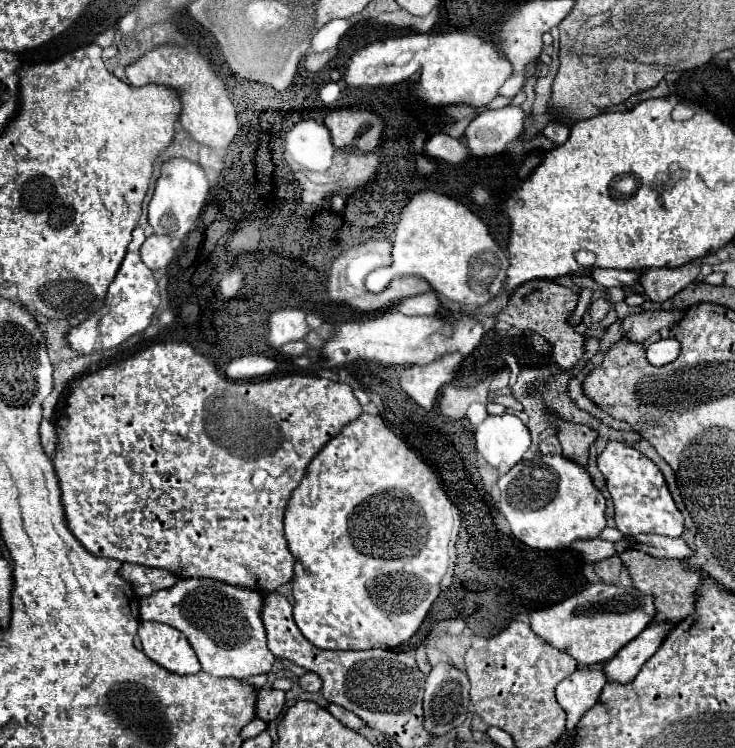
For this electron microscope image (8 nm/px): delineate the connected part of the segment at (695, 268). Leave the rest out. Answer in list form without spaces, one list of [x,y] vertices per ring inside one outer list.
[[[687,263],[677,269],[647,269],[641,275],[641,285],[651,301],[667,301],[687,285],[691,285],[699,275],[699,263]]]

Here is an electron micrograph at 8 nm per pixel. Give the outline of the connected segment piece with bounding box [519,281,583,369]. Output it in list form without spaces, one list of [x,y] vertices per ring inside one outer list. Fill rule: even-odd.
[[[529,281],[519,287],[519,301],[527,301],[527,317],[531,317],[531,329],[543,325],[543,337],[553,345],[553,359],[561,369],[573,367],[583,355],[583,337],[567,323],[569,313],[577,305],[577,295],[555,281]]]

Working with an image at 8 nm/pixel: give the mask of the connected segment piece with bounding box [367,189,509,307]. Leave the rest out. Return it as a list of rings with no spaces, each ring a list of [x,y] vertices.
[[[413,193],[401,209],[393,237],[393,263],[367,277],[367,289],[382,292],[396,277],[423,277],[439,295],[461,307],[481,307],[501,293],[505,271],[509,267],[505,251],[491,239],[487,225],[461,201],[437,193]]]

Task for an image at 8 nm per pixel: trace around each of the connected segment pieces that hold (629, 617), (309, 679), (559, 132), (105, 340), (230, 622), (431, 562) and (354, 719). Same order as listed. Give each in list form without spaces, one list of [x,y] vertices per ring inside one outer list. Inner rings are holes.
[[[595,583],[585,587],[573,599],[567,598],[529,615],[531,631],[555,649],[569,653],[581,665],[603,663],[615,657],[615,653],[633,641],[653,619],[653,597],[643,595],[637,589],[623,589],[619,585]]]
[[[305,673],[301,679],[299,679],[299,683],[301,683],[301,687],[305,689],[305,691],[321,691],[321,679],[319,679],[319,675],[315,675],[315,673]]]
[[[551,121],[545,129],[543,129],[543,135],[549,137],[549,139],[555,139],[557,145],[561,145],[567,137],[569,137],[569,127],[567,125],[561,125],[561,123],[555,123]]]
[[[135,227],[133,239],[125,253],[125,259],[123,259],[113,283],[109,285],[105,305],[101,309],[97,309],[93,315],[89,315],[85,321],[81,321],[79,325],[67,329],[65,343],[75,353],[91,355],[91,353],[101,353],[101,351],[113,349],[113,347],[125,343],[127,339],[131,339],[133,335],[143,333],[151,325],[151,321],[159,309],[161,297],[159,297],[159,287],[153,277],[153,271],[139,257],[139,249],[141,249],[143,241],[145,241],[143,229]]]
[[[201,577],[179,579],[171,589],[161,589],[141,599],[141,619],[179,629],[195,649],[203,671],[235,679],[269,673],[275,663],[275,655],[267,647],[261,613],[263,597],[259,591]]]
[[[363,413],[359,419],[355,419],[351,425],[347,425],[337,437],[333,437],[325,449],[317,453],[317,457],[309,463],[307,473],[299,487],[293,491],[289,499],[289,507],[285,511],[285,537],[289,543],[289,551],[295,557],[295,575],[293,575],[293,597],[295,597],[295,609],[293,617],[303,633],[303,637],[313,643],[319,649],[393,649],[399,643],[407,641],[423,623],[431,603],[439,597],[439,583],[443,575],[447,573],[449,565],[449,541],[453,533],[453,525],[459,521],[459,511],[447,497],[441,479],[431,471],[429,465],[425,465],[407,445],[403,439],[399,439],[381,417]]]
[[[329,705],[327,711],[333,713],[333,715],[335,715],[335,717],[345,725],[345,727],[349,727],[349,729],[353,729],[353,731],[359,731],[361,727],[365,727],[365,723],[363,723],[355,713],[345,711],[345,709],[339,707],[339,705]]]

